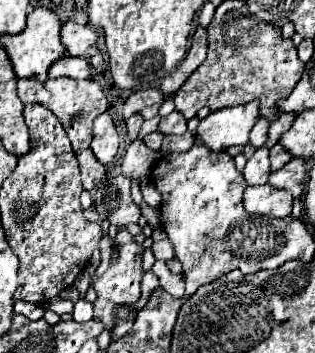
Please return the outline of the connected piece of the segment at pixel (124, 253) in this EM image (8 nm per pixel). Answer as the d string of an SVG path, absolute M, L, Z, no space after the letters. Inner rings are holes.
M124 226L118 228L118 234L114 238L114 248L118 250L118 258L94 282L94 290L96 290L94 318L100 320L104 324L104 328L110 330L110 332L116 328L116 312L118 312L118 308L130 306L130 304L138 302L138 298L140 298L140 282L142 282L142 276L144 276L144 270L142 270L142 252L144 252L144 246L136 244L134 236Z

